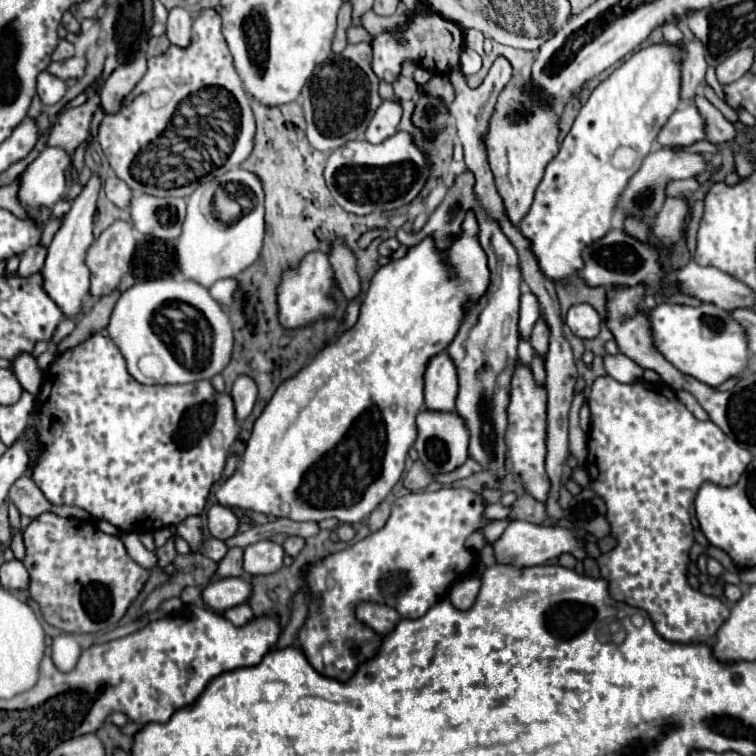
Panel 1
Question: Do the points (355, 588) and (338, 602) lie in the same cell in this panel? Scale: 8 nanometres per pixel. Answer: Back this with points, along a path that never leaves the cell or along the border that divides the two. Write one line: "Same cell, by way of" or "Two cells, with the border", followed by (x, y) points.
Same cell, by way of (339, 603)

